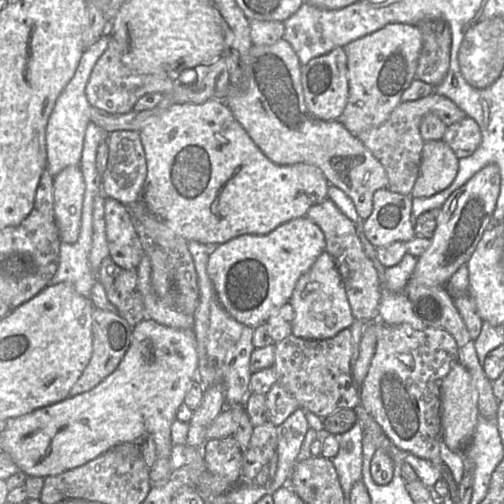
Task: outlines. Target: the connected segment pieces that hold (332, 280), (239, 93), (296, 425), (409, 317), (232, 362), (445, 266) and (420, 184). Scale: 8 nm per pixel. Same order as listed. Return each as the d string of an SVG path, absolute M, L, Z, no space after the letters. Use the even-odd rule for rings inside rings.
M326 250L298 279L289 302L294 310L292 334L303 339L330 339L341 330L349 328L354 321L342 278L333 258Z
M284 38L273 45L252 45L245 58L243 87L237 88L230 84L222 100L269 160L283 166L306 163L318 167L329 185L340 188L353 201L360 218L365 220L373 209L374 192L388 187L386 171L380 161L339 119L325 121L309 112L303 95L301 71L297 54Z
M298 408L277 426L278 464L273 479L265 485L268 494L272 495L278 488L289 483L308 429L308 421L302 408Z
M386 282L386 288L381 289L381 299L378 307L378 319L382 323L388 324L388 325L398 325L401 323L407 323L416 330L423 330L427 328L425 324L415 315L413 311L412 303L408 299L407 295L404 293L404 290L401 292L392 292L388 289L387 282Z
M189 241L188 244L198 275L200 295L193 327L198 352L197 379L204 389L221 383L225 387L226 407L244 404L250 393L249 382L253 373L250 368L250 356L254 350L254 329L238 322L225 310L208 275L210 255L221 244L203 244L198 241Z
M490 163L455 190L440 208L437 227L430 246L417 258L411 281L425 286L446 286L450 277L470 259L484 231L492 223L500 192L500 169Z
M443 140L424 142L419 175L413 186L413 197L430 197L446 189L458 173L459 159Z

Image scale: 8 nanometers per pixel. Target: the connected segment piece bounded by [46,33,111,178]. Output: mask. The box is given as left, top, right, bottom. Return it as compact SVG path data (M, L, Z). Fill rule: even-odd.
M102 34L97 42L83 52L73 78L57 98L48 119L46 126L46 171L53 178L68 166L80 166L86 128L91 123L92 106L86 96L86 85L96 62L107 49L110 34Z

